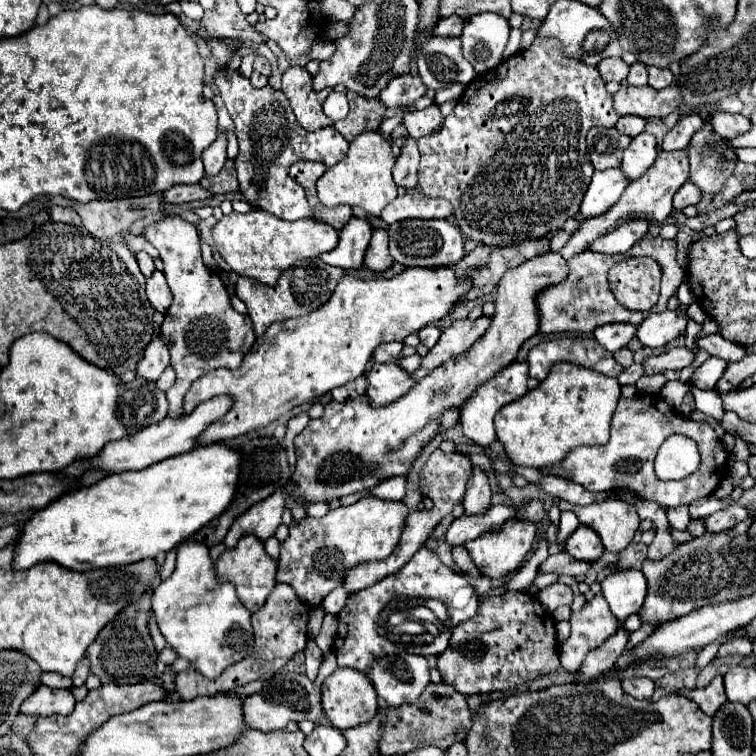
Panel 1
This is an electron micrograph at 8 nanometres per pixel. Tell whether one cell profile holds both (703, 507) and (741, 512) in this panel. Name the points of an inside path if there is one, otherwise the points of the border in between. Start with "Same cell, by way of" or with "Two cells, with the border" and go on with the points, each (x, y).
Two cells, with the border (703, 518), (708, 517), (713, 513), (717, 513), (717, 511), (722, 511), (723, 509), (725, 509), (725, 507), (728, 507), (733, 502)

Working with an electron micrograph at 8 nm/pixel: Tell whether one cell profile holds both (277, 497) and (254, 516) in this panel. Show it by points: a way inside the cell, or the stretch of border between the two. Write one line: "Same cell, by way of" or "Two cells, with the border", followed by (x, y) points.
Same cell, by way of (263, 509)

